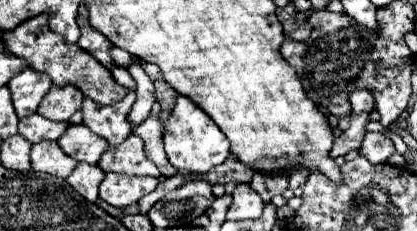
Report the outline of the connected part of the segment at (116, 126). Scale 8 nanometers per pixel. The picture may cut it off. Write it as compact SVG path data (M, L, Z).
M128 92L122 102L114 102L108 106L96 104L91 98L85 97L82 103L84 126L88 126L96 136L104 138L110 146L122 144L130 134L132 126L126 120L132 104L136 100L136 92Z

